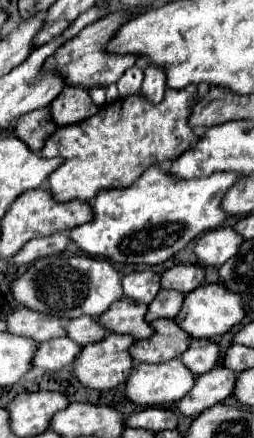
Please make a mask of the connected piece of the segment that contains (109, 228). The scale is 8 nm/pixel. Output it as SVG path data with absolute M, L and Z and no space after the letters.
M156 165L148 167L130 187L102 189L92 201L92 221L68 231L70 241L88 255L104 255L114 263L158 265L184 249L194 237L216 229L226 221L220 201L236 173L214 173L202 179L174 179Z

